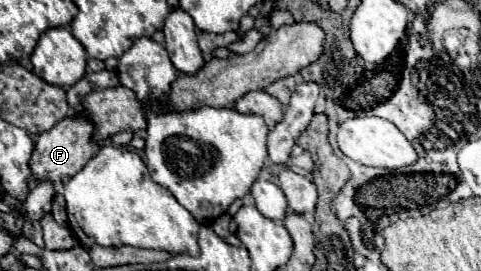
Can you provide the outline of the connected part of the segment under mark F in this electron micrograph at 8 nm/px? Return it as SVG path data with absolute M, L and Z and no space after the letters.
M67 117L63 121L59 121L53 129L41 133L35 141L35 149L29 161L31 167L31 179L35 183L63 183L69 177L77 175L83 165L93 157L93 141L91 141L91 133L93 133L93 125L85 119L79 117Z

